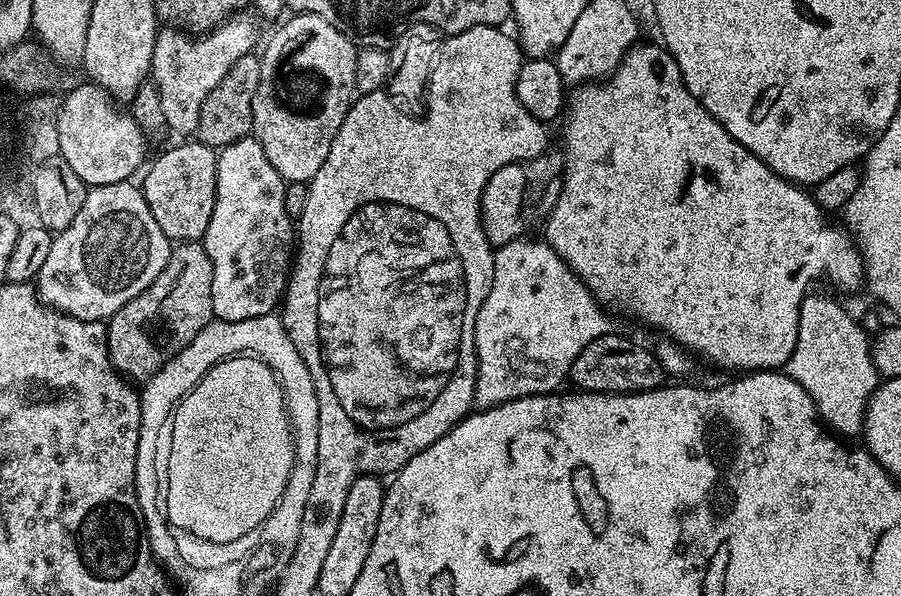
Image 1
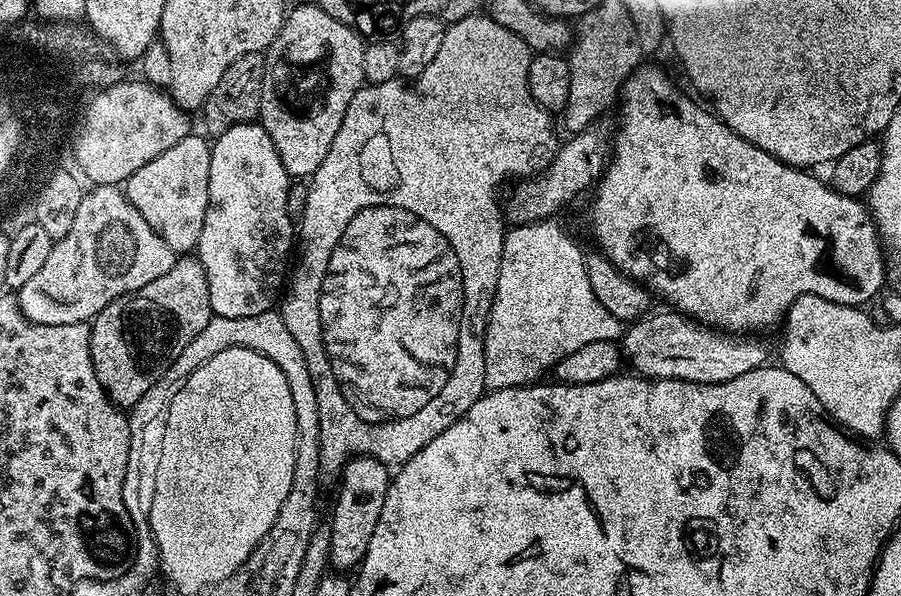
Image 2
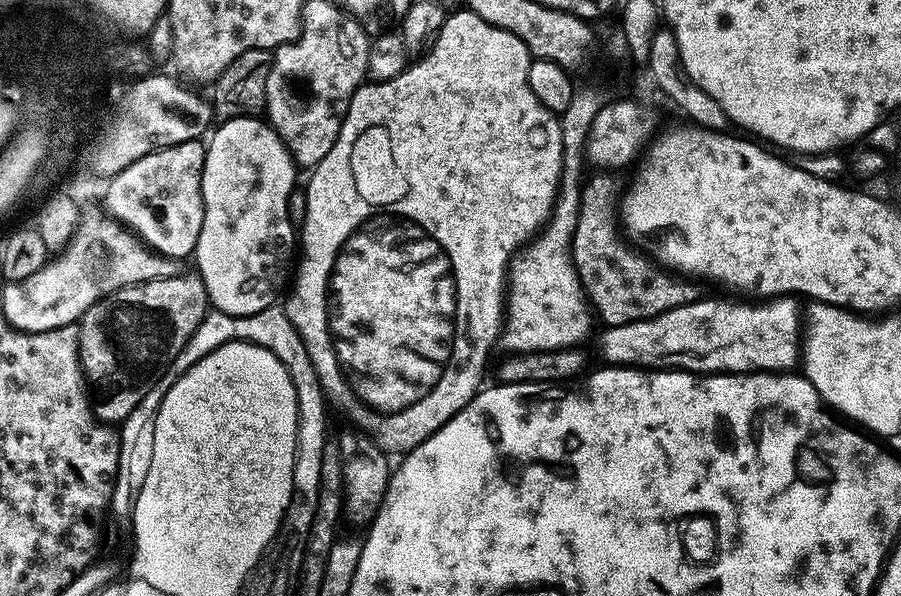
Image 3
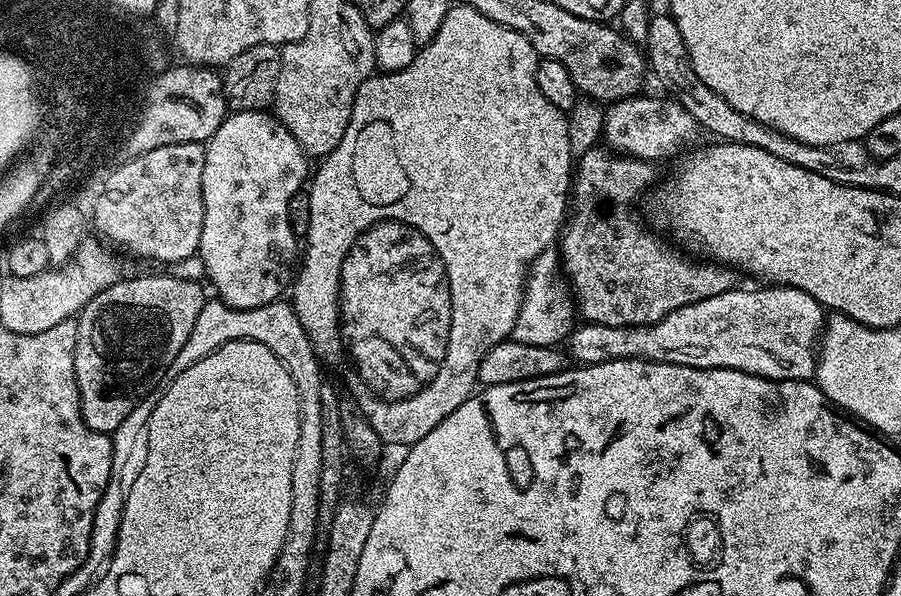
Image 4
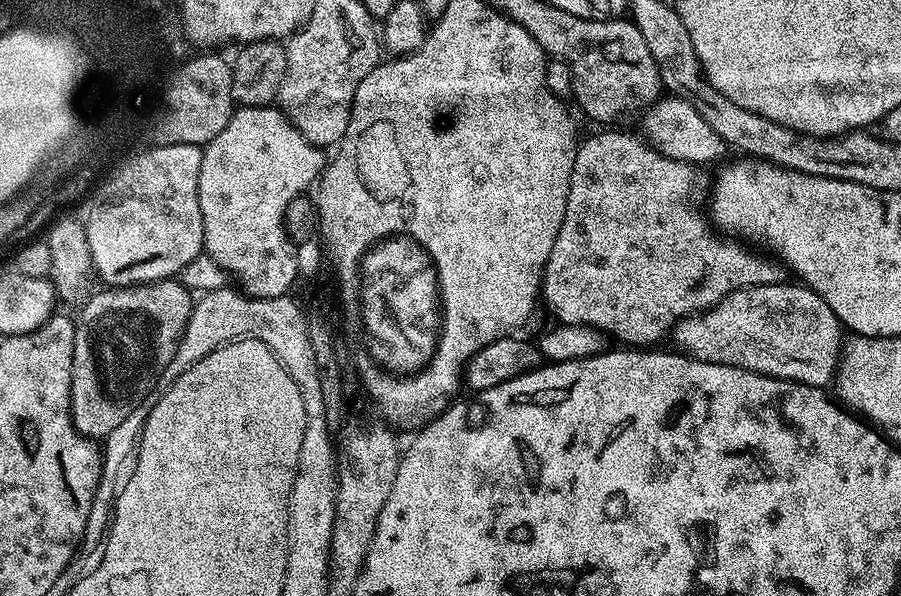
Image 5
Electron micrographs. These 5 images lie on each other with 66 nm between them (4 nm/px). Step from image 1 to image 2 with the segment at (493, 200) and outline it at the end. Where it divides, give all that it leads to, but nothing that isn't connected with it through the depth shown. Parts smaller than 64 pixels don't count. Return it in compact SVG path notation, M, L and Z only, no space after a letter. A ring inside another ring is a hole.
M604 118L599 119L597 122L589 125L588 128L575 133L571 137L570 140L572 141L569 144L561 143L556 149L556 157L554 157L552 163L543 172L535 176L517 179L511 185L511 188L513 187L512 193L509 194L508 201L505 199L502 204L502 212L509 225L533 224L539 220L547 220L555 217L557 214L560 214L556 212L562 211L579 192L586 191L585 193L587 193L595 185L596 181L603 175L604 169L610 159L610 145L614 139L613 125L608 125L606 120Z

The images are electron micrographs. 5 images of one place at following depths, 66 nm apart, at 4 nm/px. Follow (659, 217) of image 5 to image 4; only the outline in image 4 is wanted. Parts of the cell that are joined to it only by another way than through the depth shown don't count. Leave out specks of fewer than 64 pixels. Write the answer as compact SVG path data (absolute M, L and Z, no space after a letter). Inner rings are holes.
M604 146L591 148L589 152L582 153L575 161L574 191L570 196L570 215L563 225L562 235L558 240L558 246L560 244L560 248L558 247L558 256L562 261L562 272L566 277L567 283L570 285L570 292L574 297L575 307L578 309L579 315L583 317L587 323L601 324L602 326L622 326L623 328L641 328L643 324L653 324L662 318L666 318L666 314L670 314L682 306L690 306L694 302L702 302L706 298L714 298L714 294L728 292L737 283L737 273L733 271L733 269L727 266L721 266L715 262L707 262L708 264L691 264L686 257L679 256L676 252L671 252L654 233L647 232L647 230L640 225L640 220L636 217L636 212L632 207L635 206L636 199L643 194L644 187L651 182L652 168L653 165L649 163L649 161L640 160L637 156L617 154Z

